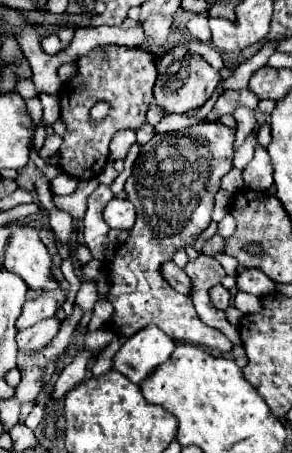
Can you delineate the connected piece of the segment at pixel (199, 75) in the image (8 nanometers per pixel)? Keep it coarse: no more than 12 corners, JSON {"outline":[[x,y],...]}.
{"outline":[[185,45],[157,61],[155,103],[165,113],[203,107],[221,81]]}

